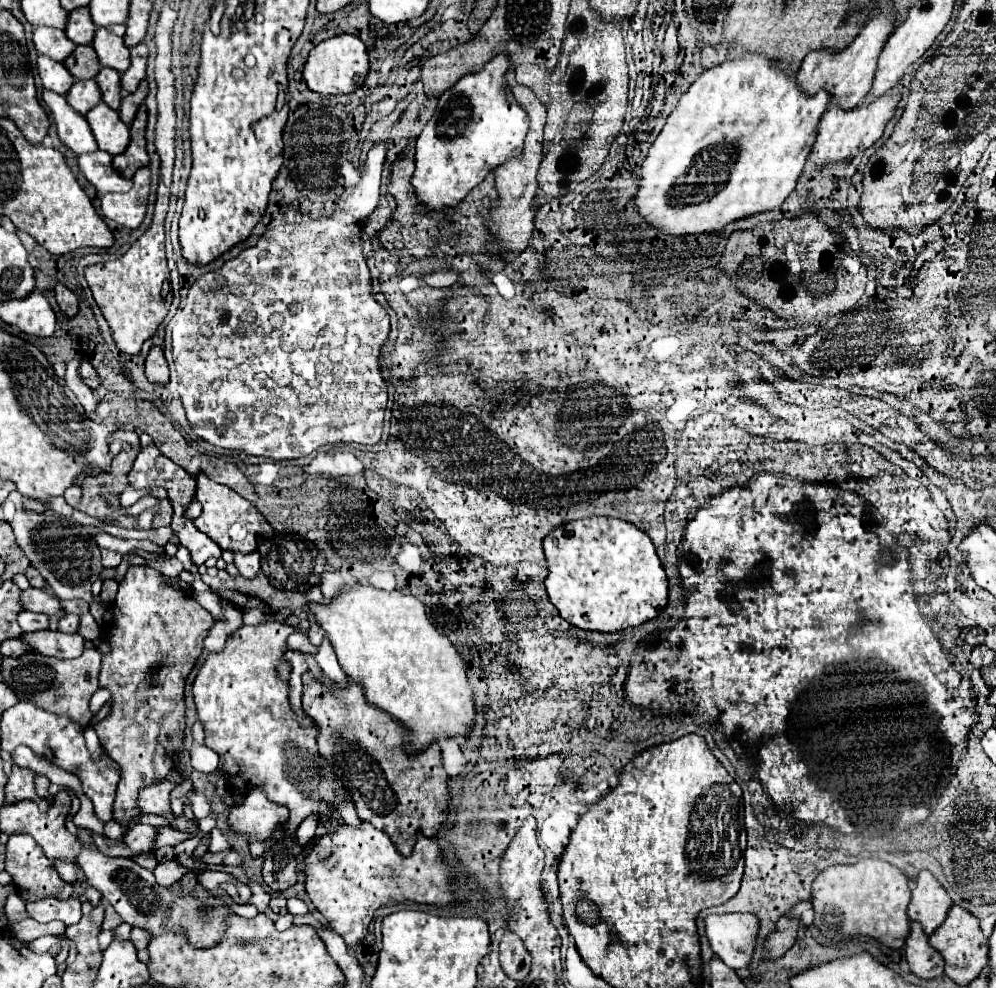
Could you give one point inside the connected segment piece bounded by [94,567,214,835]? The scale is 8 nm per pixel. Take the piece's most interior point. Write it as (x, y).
(154, 626)

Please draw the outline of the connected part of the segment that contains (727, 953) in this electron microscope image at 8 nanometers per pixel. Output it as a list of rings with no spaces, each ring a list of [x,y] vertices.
[[[728,913],[706,917],[706,935],[714,953],[732,969],[744,969],[752,961],[758,937],[758,917],[752,913]]]

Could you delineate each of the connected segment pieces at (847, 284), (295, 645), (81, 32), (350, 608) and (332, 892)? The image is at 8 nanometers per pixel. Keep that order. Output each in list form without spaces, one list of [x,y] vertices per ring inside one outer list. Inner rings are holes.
[[[802,215],[802,219],[792,221],[782,219],[760,223],[748,231],[734,231],[720,259],[720,269],[732,279],[742,295],[770,309],[776,317],[784,321],[800,321],[802,325],[824,325],[836,313],[848,311],[858,303],[866,287],[866,267],[854,257],[848,241],[826,229],[820,219],[814,219],[814,215]]]
[[[306,619],[304,621],[300,621],[300,631],[296,631],[290,639],[288,639],[288,645],[292,647],[292,649],[296,649],[296,651],[302,651],[302,653],[310,653],[310,655],[314,655],[316,653],[316,647],[308,641],[308,637],[302,633],[306,627],[304,627],[304,623],[306,623]]]
[[[88,7],[70,11],[70,19],[68,19],[68,27],[66,27],[68,39],[72,39],[76,45],[88,45],[88,43],[92,43],[94,33],[96,33],[96,25],[90,19]]]
[[[356,585],[346,587],[328,605],[310,605],[310,611],[316,615],[318,625],[326,631],[330,643],[334,645],[344,673],[354,683],[362,685],[368,703],[388,713],[408,731],[408,737],[404,739],[406,753],[418,753],[424,747],[436,743],[440,737],[450,739],[470,735],[474,727],[476,705],[466,677],[466,663],[450,639],[438,633],[436,627],[428,621],[424,605],[414,595],[406,595],[396,589],[382,591],[372,585]]]
[[[366,821],[362,827],[338,825],[338,833],[324,835],[318,843],[312,841],[304,851],[304,873],[310,901],[326,917],[328,927],[344,939],[350,951],[368,935],[374,911],[382,905],[416,901],[446,907],[460,901],[450,885],[456,875],[444,861],[438,843],[420,835],[412,855],[402,859],[390,837]]]

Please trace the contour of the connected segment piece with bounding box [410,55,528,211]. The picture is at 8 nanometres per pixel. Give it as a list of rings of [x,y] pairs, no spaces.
[[[496,55],[490,63],[486,63],[486,67],[480,73],[462,77],[452,89],[440,95],[438,107],[430,123],[424,127],[422,135],[416,141],[416,171],[410,183],[414,187],[418,205],[426,205],[436,211],[444,207],[456,207],[476,185],[484,181],[484,177],[490,171],[522,153],[524,137],[528,133],[528,119],[526,111],[516,103],[512,91],[508,89],[506,71],[508,71],[506,55]]]

